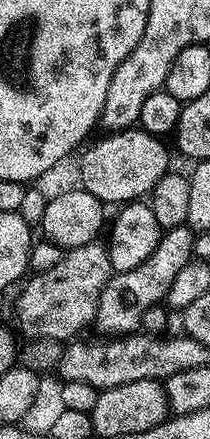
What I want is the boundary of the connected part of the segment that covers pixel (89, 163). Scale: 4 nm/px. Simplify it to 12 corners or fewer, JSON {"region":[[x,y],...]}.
{"region":[[137,126],[81,153],[81,187],[106,206],[149,197],[171,167]]}

